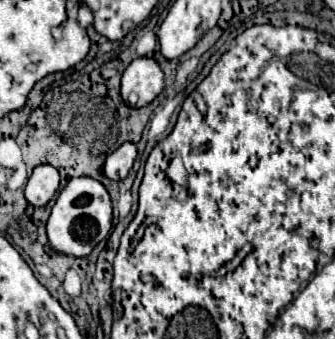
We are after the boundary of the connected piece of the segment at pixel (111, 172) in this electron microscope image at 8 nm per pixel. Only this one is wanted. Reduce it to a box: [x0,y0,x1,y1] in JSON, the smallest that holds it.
[103,142,137,180]

